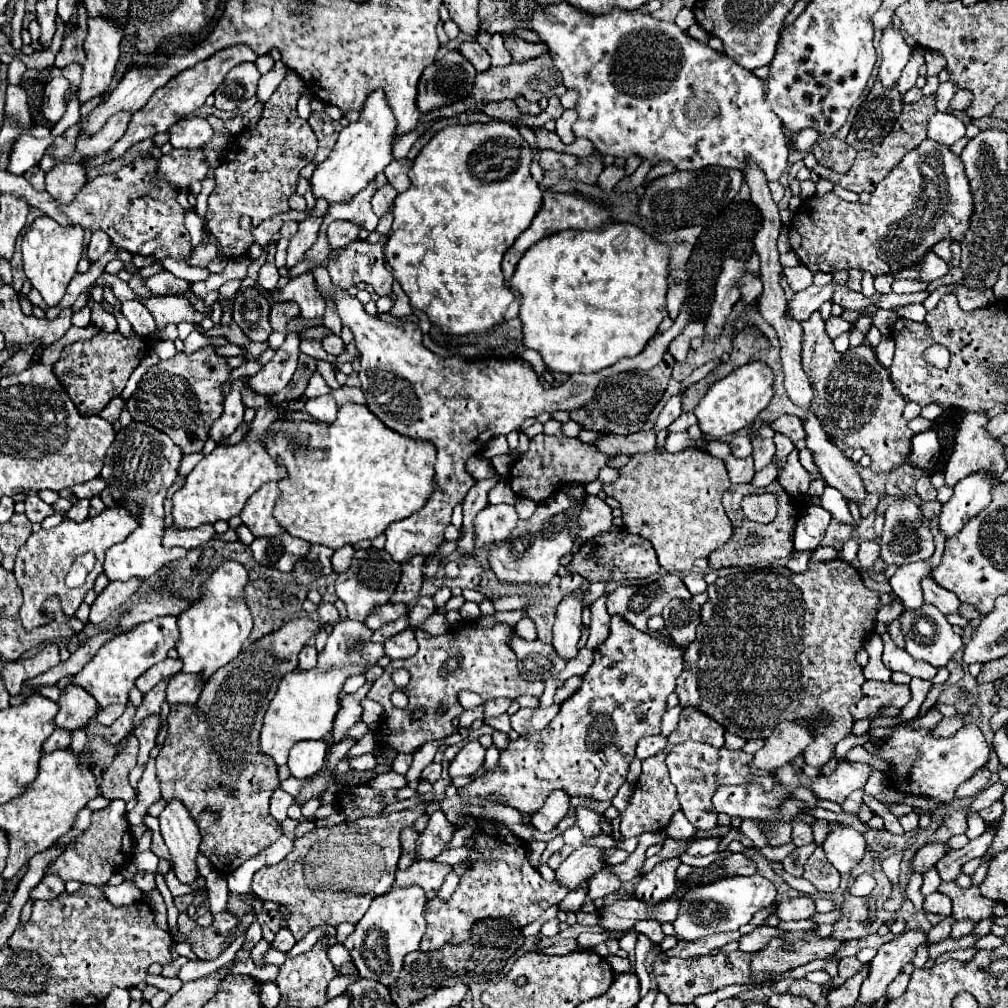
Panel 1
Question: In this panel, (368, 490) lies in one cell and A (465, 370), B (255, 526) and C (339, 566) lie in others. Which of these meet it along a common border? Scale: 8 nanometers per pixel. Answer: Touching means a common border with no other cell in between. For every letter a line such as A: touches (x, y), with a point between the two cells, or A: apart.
A: touches (410, 438)
B: touches (275, 506)
C: touches (343, 546)

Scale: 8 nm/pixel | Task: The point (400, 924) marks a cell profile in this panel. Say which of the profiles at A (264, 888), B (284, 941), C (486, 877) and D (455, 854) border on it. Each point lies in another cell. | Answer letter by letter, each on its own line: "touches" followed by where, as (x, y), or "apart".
A: touches (371, 902)
B: apart
C: touches (426, 924)
D: apart

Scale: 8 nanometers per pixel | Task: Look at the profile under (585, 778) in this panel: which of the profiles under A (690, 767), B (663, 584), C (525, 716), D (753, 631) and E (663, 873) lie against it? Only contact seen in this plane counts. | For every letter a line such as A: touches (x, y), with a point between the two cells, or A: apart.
A: apart
B: touches (629, 622)
C: touches (546, 725)
D: touches (679, 674)
E: apart

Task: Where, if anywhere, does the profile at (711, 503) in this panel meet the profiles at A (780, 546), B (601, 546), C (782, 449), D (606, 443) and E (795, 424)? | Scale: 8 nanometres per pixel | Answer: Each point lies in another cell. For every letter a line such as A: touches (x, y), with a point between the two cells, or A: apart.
A: touches (727, 517)
B: touches (645, 539)
C: apart
D: touches (643, 452)
E: apart

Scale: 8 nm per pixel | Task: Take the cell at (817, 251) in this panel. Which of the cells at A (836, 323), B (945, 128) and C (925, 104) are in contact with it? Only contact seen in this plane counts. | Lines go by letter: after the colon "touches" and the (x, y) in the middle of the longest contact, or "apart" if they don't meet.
A: apart
B: touches (938, 141)
C: touches (898, 163)

